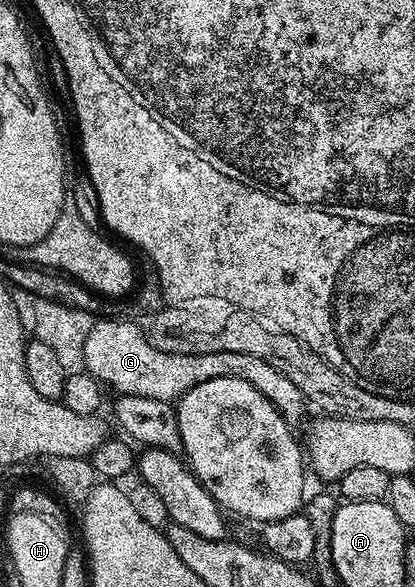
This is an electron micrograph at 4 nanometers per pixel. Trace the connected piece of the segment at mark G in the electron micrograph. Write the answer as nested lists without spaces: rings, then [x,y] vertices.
[[[93,320],[90,335],[86,335],[86,347],[84,348],[84,369],[91,373],[97,381],[103,383],[109,390],[117,389],[117,394],[128,394],[130,396],[146,396],[148,399],[158,399],[175,403],[186,391],[198,387],[198,383],[206,383],[210,379],[246,379],[282,415],[287,425],[293,427],[303,426],[304,409],[306,402],[302,391],[282,375],[282,371],[270,367],[263,359],[257,359],[254,355],[242,355],[242,351],[214,351],[213,353],[167,353],[158,348],[147,332],[144,333],[132,321],[100,321]]]

